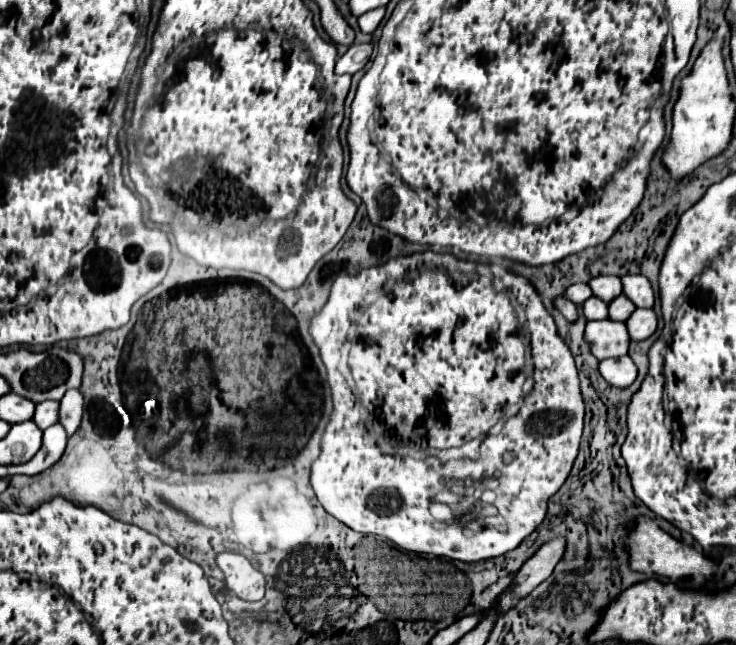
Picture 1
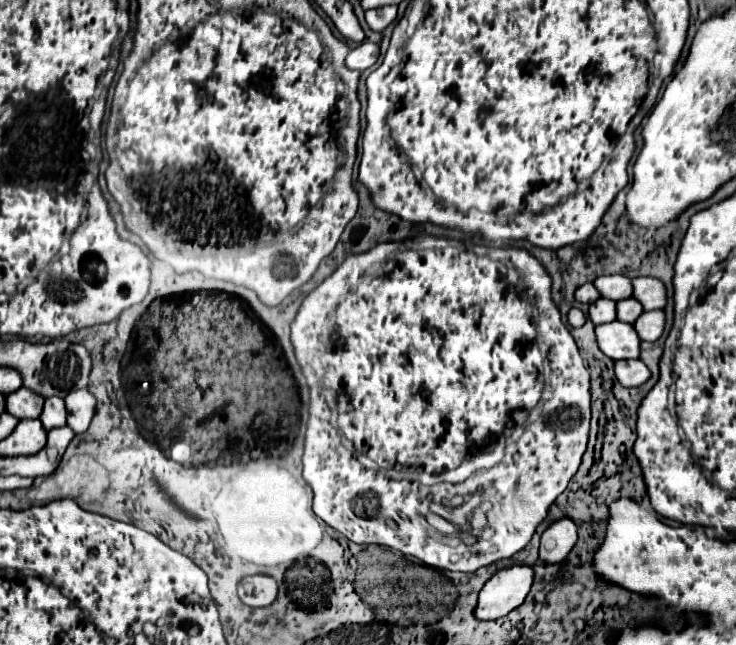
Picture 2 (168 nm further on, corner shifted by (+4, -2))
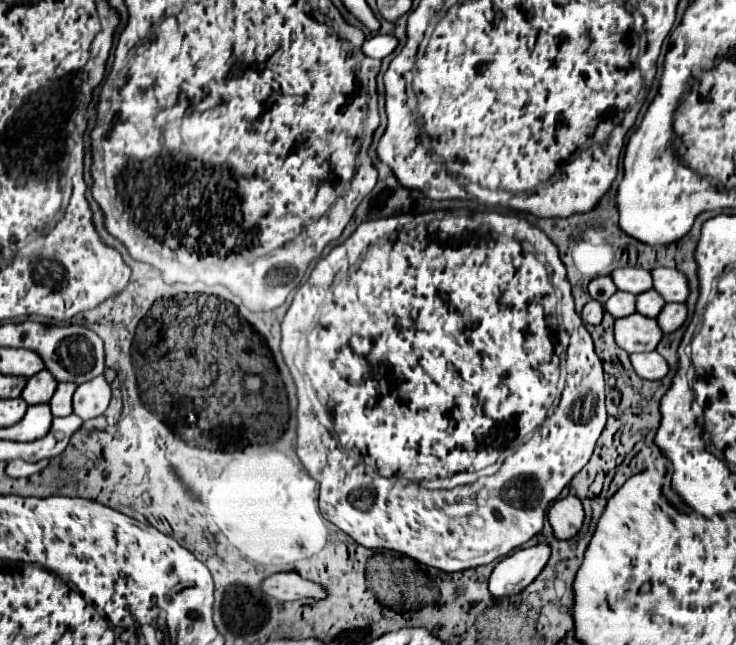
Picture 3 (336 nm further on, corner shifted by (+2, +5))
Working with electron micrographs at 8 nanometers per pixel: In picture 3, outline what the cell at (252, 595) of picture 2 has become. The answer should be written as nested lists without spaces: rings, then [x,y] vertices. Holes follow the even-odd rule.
[[[278,573],[262,583],[262,591],[278,601],[296,599],[326,599],[328,591],[312,581],[302,579],[298,573]]]

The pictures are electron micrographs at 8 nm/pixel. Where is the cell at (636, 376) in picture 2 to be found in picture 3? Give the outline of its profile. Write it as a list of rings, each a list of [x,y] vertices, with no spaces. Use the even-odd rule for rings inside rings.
[[[650,351],[650,353],[634,353],[630,355],[632,359],[632,365],[634,365],[634,371],[642,377],[642,379],[662,379],[666,377],[668,373],[668,363],[666,359],[656,353],[656,351]]]

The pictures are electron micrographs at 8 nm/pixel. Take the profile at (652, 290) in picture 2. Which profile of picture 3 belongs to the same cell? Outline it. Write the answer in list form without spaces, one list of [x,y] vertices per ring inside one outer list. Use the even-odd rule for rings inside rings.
[[[660,267],[652,271],[654,277],[654,289],[668,301],[668,303],[684,303],[690,295],[688,277],[678,269]]]

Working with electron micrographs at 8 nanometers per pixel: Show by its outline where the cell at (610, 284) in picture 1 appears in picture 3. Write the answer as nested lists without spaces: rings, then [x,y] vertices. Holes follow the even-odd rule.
[[[616,269],[612,271],[612,279],[620,291],[634,295],[652,289],[652,273],[646,269]]]

